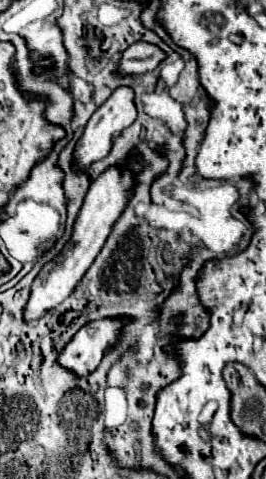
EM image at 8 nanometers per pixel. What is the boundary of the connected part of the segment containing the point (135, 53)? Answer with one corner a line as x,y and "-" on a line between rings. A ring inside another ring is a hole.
145,41
133,43
123,53
117,65
117,75
141,75
141,73
153,71
163,59
165,59
165,53
159,47

